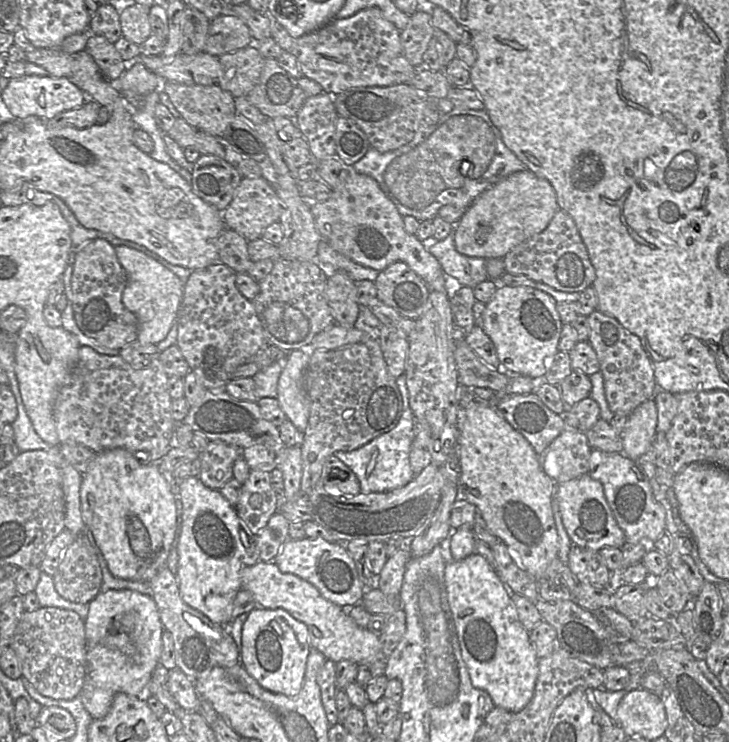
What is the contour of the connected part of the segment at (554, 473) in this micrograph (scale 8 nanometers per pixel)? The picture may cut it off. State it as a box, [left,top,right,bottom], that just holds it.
[539,427,591,484]

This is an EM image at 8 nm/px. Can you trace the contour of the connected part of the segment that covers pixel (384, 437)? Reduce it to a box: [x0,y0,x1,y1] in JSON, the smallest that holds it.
[334,375,416,493]

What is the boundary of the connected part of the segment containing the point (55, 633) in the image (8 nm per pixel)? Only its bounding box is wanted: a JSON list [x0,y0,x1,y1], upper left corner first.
[9,607,86,700]

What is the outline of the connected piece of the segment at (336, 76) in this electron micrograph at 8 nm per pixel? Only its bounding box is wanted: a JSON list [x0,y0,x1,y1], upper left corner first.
[289,6,417,95]

